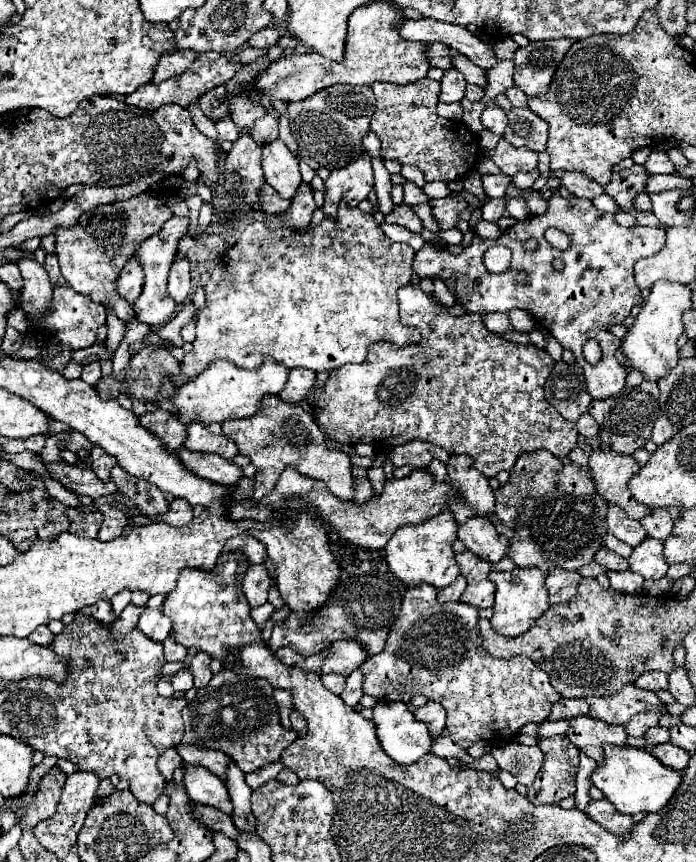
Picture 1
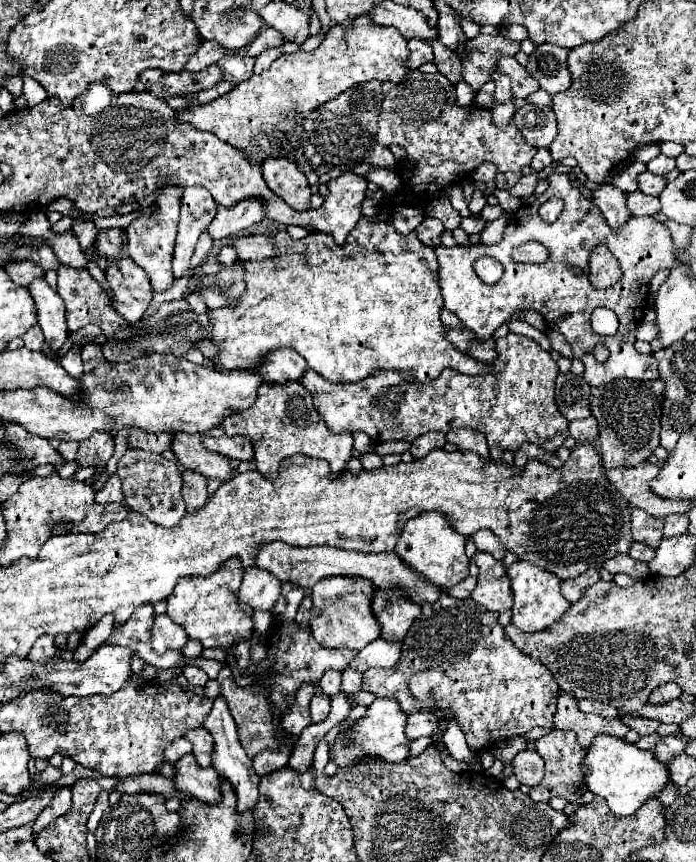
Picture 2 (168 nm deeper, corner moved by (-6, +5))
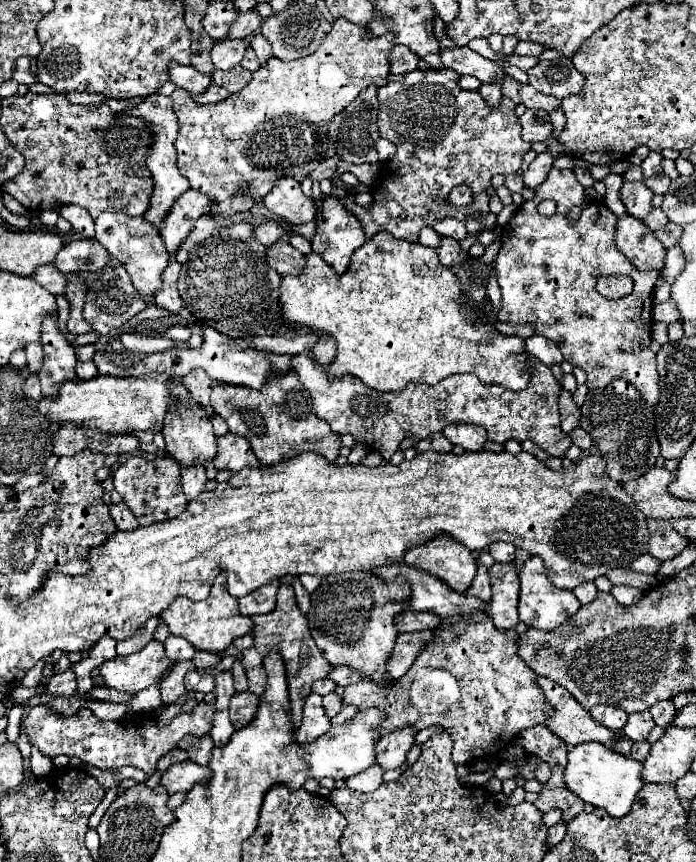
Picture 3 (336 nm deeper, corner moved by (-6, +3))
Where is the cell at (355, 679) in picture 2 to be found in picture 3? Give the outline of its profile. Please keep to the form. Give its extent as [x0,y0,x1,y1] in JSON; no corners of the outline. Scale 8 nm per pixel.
[329,667,361,687]

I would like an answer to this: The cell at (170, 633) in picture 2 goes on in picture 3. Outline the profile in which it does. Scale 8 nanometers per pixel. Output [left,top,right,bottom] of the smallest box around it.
[163,635,195,661]

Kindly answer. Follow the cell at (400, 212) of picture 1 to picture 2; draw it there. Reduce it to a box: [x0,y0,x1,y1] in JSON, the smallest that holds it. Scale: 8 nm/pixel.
[417,219,445,247]

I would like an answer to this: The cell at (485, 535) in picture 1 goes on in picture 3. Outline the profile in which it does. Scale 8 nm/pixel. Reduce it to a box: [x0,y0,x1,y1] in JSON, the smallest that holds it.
[487,541,515,563]

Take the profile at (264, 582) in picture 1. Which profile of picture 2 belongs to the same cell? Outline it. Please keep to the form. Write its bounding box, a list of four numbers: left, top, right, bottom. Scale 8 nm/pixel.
[239,567,281,611]

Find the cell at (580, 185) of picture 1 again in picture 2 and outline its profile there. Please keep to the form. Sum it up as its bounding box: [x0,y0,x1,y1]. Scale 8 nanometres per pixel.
[593,183,631,231]

